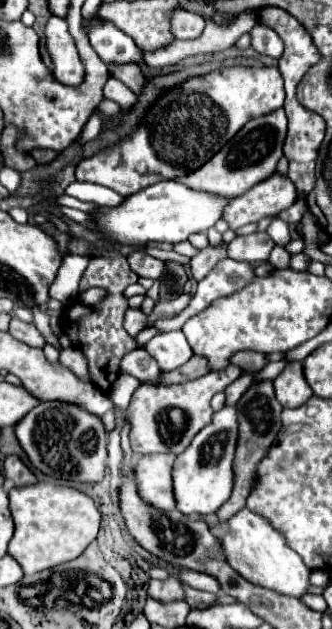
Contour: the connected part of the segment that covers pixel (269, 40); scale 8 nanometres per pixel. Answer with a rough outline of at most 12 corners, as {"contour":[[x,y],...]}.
{"contour":[[262,25],[250,31],[256,53],[280,59],[282,39]]}

